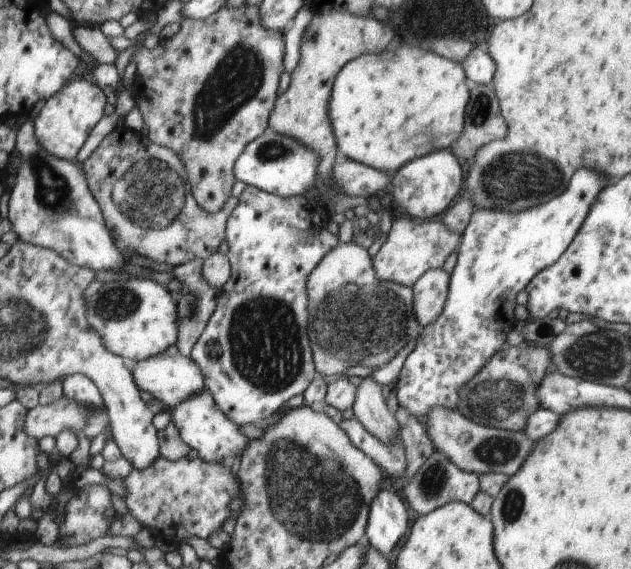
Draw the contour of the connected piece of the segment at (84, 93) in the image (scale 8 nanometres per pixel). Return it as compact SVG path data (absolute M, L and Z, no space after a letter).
M76 80L69 82L60 93L47 99L45 106L35 118L35 136L40 146L56 158L74 161L79 148L85 144L89 132L95 124L103 118L105 108L105 94L99 86L89 80Z

